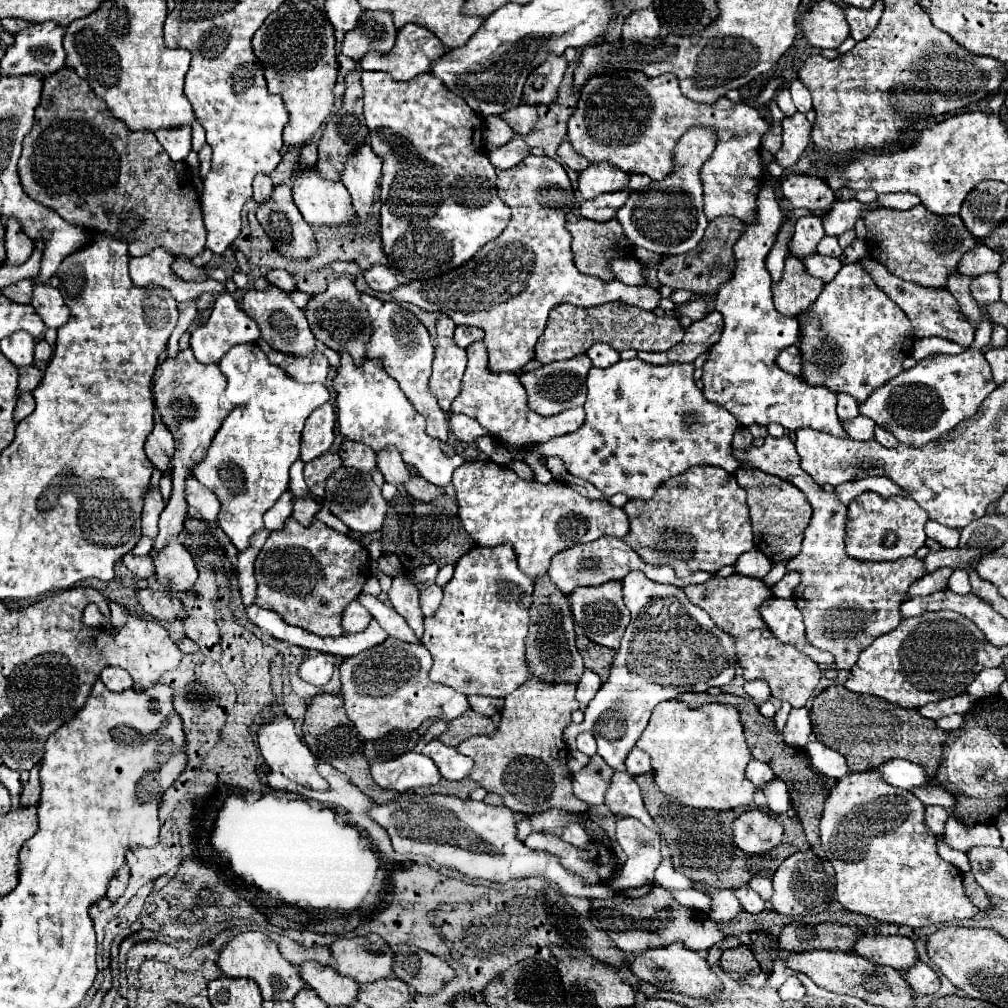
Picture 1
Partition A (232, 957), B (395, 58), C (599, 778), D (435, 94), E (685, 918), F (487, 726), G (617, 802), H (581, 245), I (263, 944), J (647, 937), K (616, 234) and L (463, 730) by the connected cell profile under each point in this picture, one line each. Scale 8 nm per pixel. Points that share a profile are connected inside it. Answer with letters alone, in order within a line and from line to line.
A I
B
C
D
E J
F L
G
H K

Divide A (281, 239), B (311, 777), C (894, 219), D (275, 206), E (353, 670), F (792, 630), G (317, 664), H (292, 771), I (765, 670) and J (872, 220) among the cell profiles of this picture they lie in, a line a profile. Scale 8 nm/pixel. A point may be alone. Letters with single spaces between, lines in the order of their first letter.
A D
B H
C J
E
F
G
I

